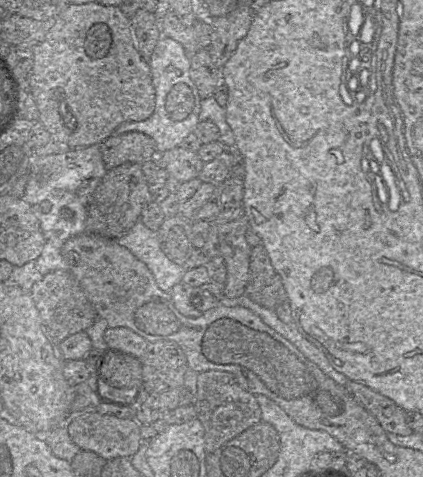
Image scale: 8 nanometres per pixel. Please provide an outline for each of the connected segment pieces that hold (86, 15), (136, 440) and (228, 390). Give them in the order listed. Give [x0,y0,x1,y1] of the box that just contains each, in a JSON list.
[[28,1,155,149],[65,411,142,461],[194,371,261,453]]

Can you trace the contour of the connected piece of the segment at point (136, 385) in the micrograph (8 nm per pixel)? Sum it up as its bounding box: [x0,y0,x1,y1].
[98,350,143,393]

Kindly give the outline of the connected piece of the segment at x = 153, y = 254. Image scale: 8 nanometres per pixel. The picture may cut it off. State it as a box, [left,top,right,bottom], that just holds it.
[117,220,186,292]

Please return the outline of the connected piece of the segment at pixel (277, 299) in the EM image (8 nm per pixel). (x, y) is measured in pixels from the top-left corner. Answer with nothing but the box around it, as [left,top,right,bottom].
[244,244,287,310]

